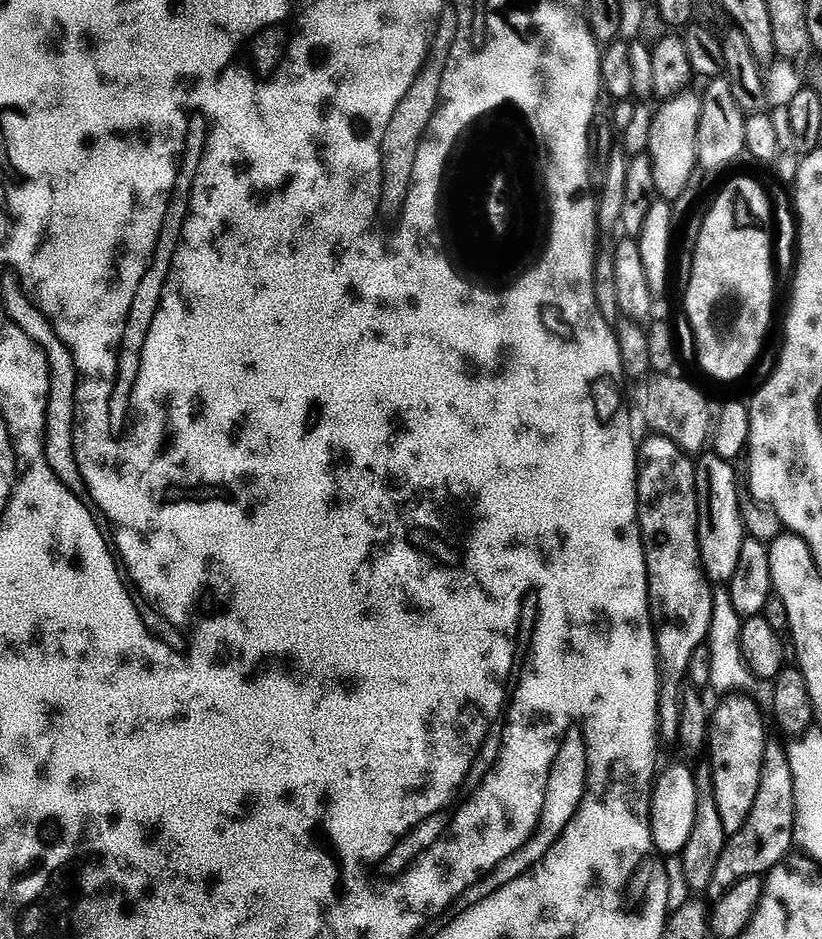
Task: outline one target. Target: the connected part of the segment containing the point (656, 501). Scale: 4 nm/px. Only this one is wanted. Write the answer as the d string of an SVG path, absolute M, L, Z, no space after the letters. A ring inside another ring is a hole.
M655 434L649 437L638 448L642 467L636 481L638 523L648 563L648 599L650 608L664 608L664 612L668 612L668 620L672 620L668 628L676 632L676 640L668 640L668 644L672 644L676 652L688 652L688 644L703 645L707 641L714 614L714 588L704 573L704 563L700 561L700 499L696 493L696 464L693 457L683 452L670 438Z

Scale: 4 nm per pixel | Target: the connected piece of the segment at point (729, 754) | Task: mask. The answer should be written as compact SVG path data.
M732 694L729 700L724 700L720 704L720 709L715 710L710 720L710 749L712 748L712 758L710 765L712 768L715 788L717 793L717 806L721 812L722 824L728 834L737 833L744 824L740 821L740 812L748 808L748 800L752 799L752 792L758 794L760 782L760 768L763 766L764 751L767 748L770 736L764 733L764 716L760 713L760 708L752 700L747 700L744 694Z

